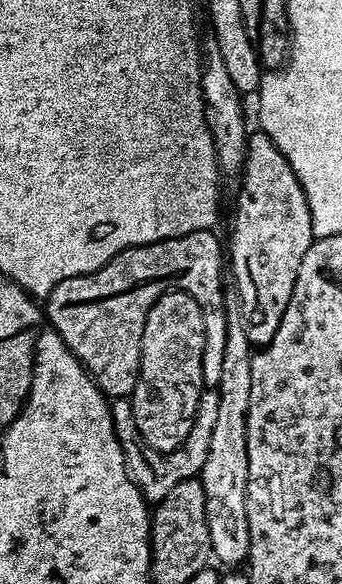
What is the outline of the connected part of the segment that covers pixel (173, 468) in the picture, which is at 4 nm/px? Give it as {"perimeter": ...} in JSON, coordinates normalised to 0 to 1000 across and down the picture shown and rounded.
{"perimeter":[[[605,664],[582,680],[582,693],[567,711],[567,729],[550,741],[520,769],[497,776],[471,776],[447,771],[421,755],[401,736],[398,719],[389,717],[389,697],[383,688],[368,683],[345,683],[322,695],[327,724],[339,738],[339,752],[363,772],[368,788],[368,807],[389,817],[392,825],[415,841],[415,849],[430,860],[459,861],[515,834],[515,827],[538,827],[538,820],[579,817],[596,800],[596,786],[608,786],[608,765],[620,760],[620,738],[632,733],[632,711],[643,705],[643,676],[635,664]]]}

